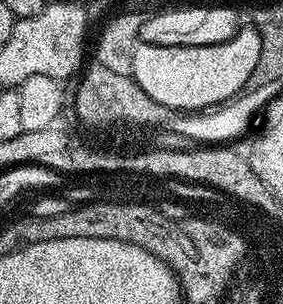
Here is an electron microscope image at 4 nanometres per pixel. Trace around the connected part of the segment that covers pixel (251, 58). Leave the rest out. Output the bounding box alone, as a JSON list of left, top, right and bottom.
[135,27,261,109]

